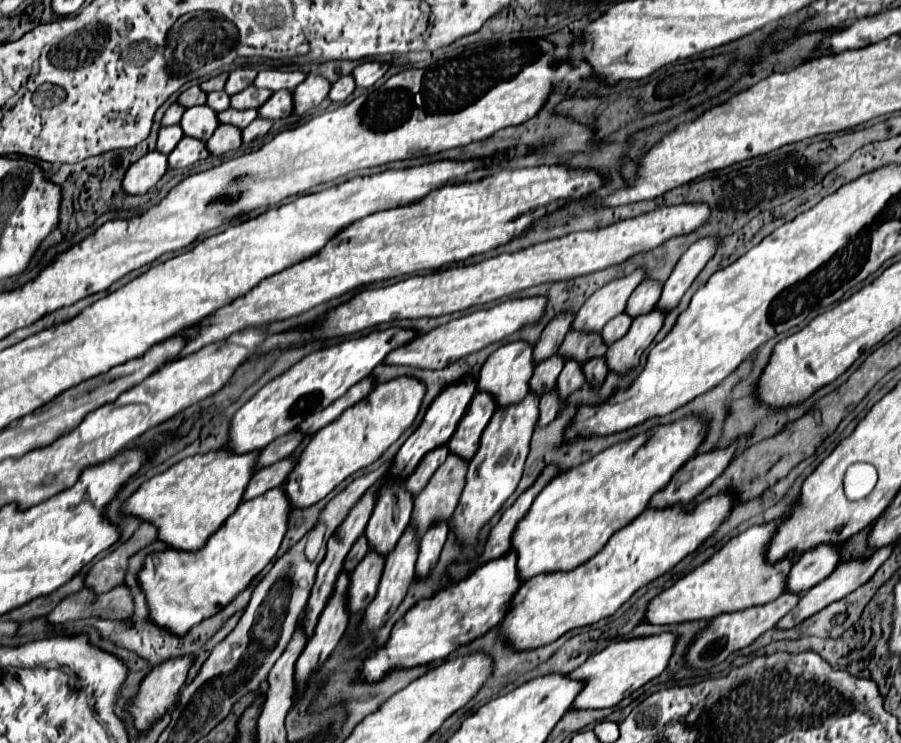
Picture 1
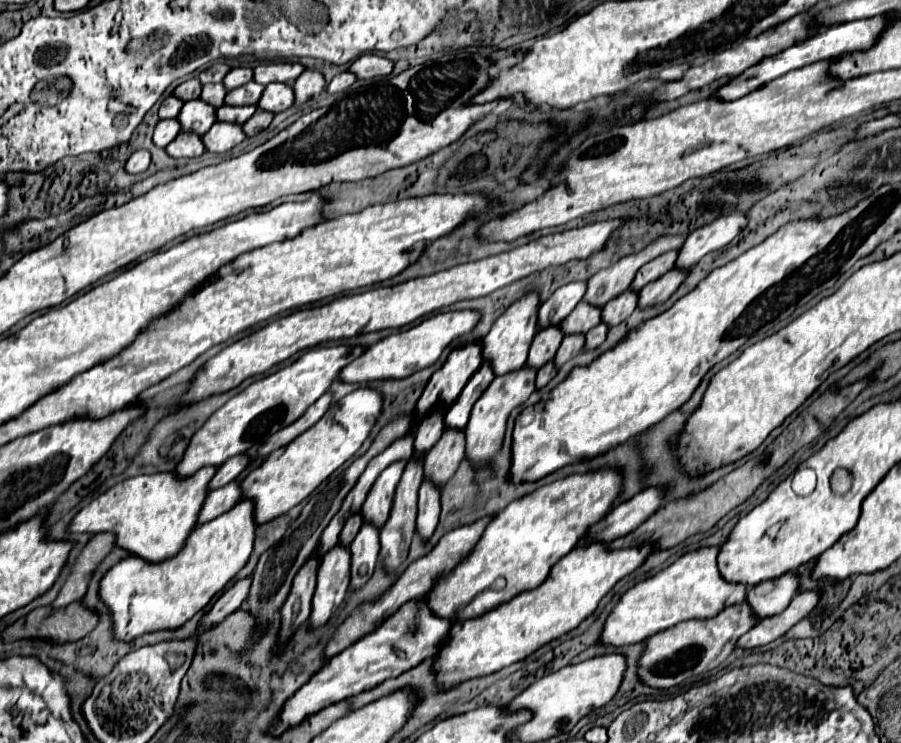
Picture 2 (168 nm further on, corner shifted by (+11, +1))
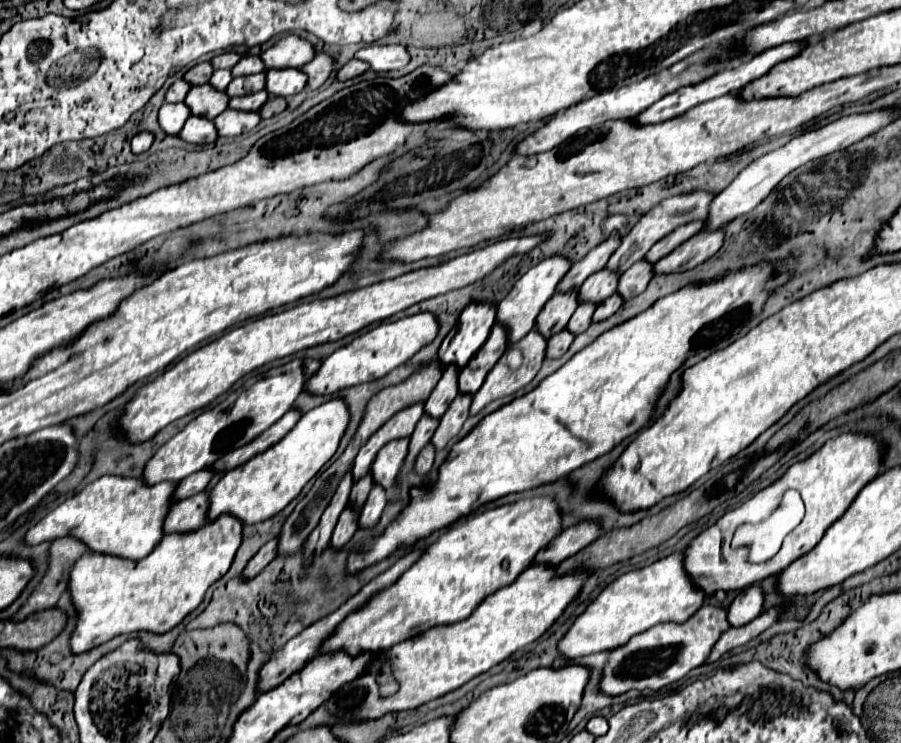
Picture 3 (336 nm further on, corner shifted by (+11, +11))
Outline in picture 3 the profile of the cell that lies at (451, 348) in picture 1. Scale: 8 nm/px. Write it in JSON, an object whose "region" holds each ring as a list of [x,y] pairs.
{"region":[[[428,311],[416,313],[412,317],[404,317],[394,323],[382,323],[382,325],[366,331],[364,335],[356,337],[352,343],[340,347],[330,357],[326,357],[320,371],[310,379],[310,383],[306,383],[306,391],[318,393],[318,395],[328,395],[328,393],[336,393],[344,387],[380,379],[380,377],[388,375],[392,369],[396,369],[396,367],[404,365],[408,359],[412,359],[422,347],[430,345],[436,339],[438,329],[440,327],[438,327],[436,315],[432,315]]]}

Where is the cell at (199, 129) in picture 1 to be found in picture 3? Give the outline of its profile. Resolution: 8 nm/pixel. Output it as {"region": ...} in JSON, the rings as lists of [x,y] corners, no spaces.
{"region":[[[210,83],[206,85],[194,85],[184,103],[190,107],[192,115],[198,115],[198,117],[206,117],[206,119],[214,119],[216,115],[220,115],[226,107],[228,107],[228,95],[214,89]]]}

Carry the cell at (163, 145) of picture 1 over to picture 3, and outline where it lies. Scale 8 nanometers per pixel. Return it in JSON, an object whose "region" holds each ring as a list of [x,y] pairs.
{"region":[[[164,103],[160,107],[158,123],[164,133],[178,135],[178,131],[182,129],[182,125],[186,123],[188,117],[190,117],[190,109],[184,103]]]}

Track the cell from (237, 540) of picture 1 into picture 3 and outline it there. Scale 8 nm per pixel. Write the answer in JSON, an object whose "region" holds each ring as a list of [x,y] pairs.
{"region":[[[224,513],[196,531],[166,535],[148,557],[136,563],[132,559],[102,553],[82,555],[70,573],[68,583],[72,601],[78,609],[78,625],[70,645],[74,651],[82,653],[122,633],[134,633],[142,629],[166,633],[174,629],[202,603],[208,587],[230,569],[240,543],[242,521]]]}

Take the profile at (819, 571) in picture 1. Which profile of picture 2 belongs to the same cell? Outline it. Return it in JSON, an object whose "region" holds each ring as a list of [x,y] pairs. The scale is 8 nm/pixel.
{"region":[[[786,573],[778,579],[762,581],[752,589],[748,589],[746,603],[750,605],[750,609],[754,609],[754,617],[764,619],[782,613],[796,595],[796,591],[798,591],[798,577],[794,573]]]}

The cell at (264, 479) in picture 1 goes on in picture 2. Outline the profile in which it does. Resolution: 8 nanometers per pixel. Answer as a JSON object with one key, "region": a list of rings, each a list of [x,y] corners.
{"region":[[[232,481],[230,485],[210,491],[206,495],[206,501],[202,503],[202,513],[198,515],[198,525],[204,525],[206,521],[216,519],[218,515],[226,513],[230,507],[234,507],[242,497],[242,489],[238,481]]]}

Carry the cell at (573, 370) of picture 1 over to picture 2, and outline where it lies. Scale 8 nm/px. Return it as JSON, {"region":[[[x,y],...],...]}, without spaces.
{"region":[[[566,335],[558,353],[556,353],[556,357],[554,357],[556,367],[562,367],[562,363],[566,363],[574,355],[578,355],[582,347],[584,347],[584,335]]]}

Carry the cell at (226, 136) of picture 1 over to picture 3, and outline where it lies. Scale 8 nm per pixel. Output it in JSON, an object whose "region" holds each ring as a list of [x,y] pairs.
{"region":[[[226,109],[212,123],[216,125],[216,131],[218,131],[220,137],[238,137],[238,135],[242,135],[246,131],[252,131],[260,121],[262,119],[260,119],[258,113]]]}

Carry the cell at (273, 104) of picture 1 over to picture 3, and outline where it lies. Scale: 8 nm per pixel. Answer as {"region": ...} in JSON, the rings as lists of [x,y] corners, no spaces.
{"region":[[[270,69],[266,75],[266,91],[270,97],[296,95],[306,85],[306,75],[300,69]]]}

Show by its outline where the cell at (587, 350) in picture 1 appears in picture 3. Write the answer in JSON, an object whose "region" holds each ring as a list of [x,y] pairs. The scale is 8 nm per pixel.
{"region":[[[602,269],[602,271],[590,275],[590,279],[586,279],[582,283],[582,287],[578,289],[578,303],[600,305],[604,299],[614,295],[616,285],[618,285],[618,275]]]}

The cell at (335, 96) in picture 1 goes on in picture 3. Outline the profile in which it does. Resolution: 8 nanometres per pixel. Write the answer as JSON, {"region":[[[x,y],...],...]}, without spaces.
{"region":[[[352,59],[352,61],[348,61],[344,67],[338,69],[336,79],[338,79],[338,81],[346,81],[346,79],[352,79],[352,77],[362,75],[364,71],[368,71],[368,65],[362,63],[362,61],[358,61],[358,59]]]}

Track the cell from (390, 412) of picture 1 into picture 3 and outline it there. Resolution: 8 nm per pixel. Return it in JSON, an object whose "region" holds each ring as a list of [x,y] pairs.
{"region":[[[334,397],[304,413],[298,421],[298,427],[294,427],[286,439],[280,439],[274,447],[246,461],[242,467],[228,471],[212,489],[210,519],[216,519],[222,513],[234,513],[242,523],[252,525],[282,511],[336,453],[338,443],[350,423],[350,407],[346,405],[348,403],[342,397]]]}

